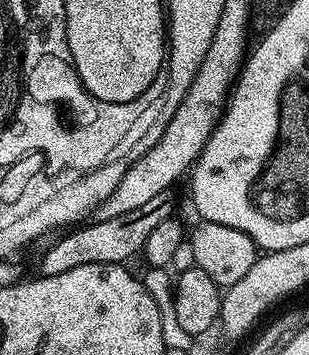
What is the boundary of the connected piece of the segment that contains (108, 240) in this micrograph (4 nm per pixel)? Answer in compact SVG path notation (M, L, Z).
M168 191L149 199L141 207L133 211L125 211L125 215L113 215L113 219L91 219L78 227L66 230L64 237L59 237L43 253L39 261L38 272L42 276L62 275L65 271L73 271L73 267L86 265L123 265L130 257L138 258L143 251L145 239L149 239L149 231L161 223L161 219L172 216L175 210L174 192Z

